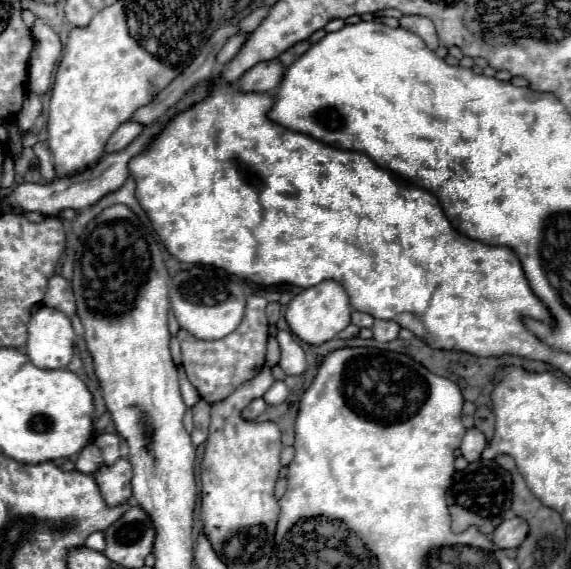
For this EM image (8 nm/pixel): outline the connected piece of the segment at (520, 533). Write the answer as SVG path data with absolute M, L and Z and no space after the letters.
M523 518L503 520L493 532L493 544L499 548L517 548L529 532L529 526Z

